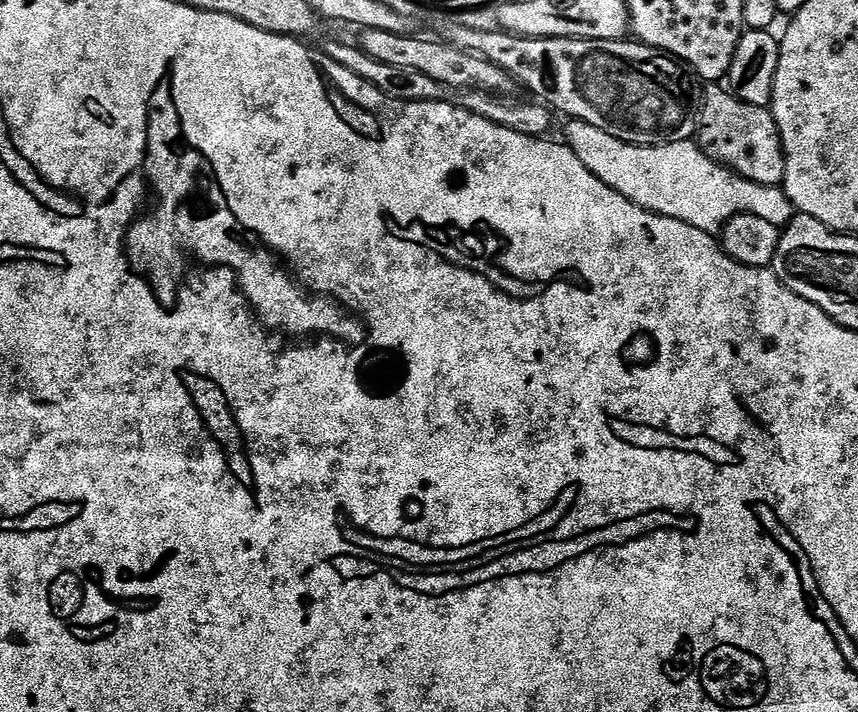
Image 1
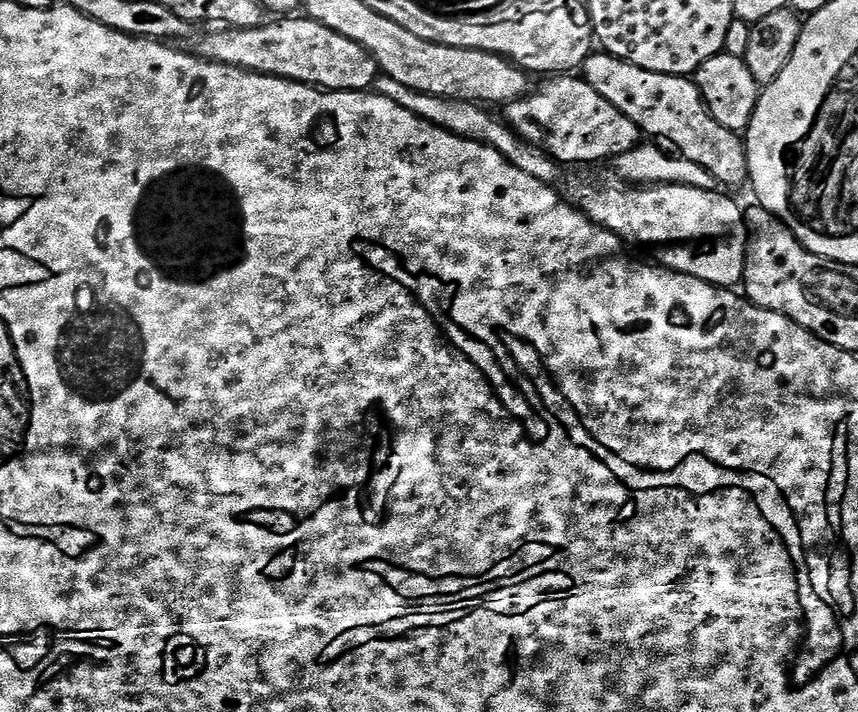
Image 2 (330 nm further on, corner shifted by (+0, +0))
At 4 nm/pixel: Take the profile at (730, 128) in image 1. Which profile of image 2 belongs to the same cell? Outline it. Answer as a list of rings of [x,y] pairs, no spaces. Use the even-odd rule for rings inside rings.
[[[603,50],[593,51],[587,56],[582,65],[582,78],[594,86],[606,102],[618,106],[630,122],[640,127],[645,137],[665,140],[660,141],[665,145],[673,144],[676,147],[673,149],[685,160],[698,162],[702,170],[710,170],[717,185],[728,189],[740,188],[743,184],[745,187],[749,183],[748,150],[741,133],[726,130],[726,126],[714,122],[695,79],[654,74],[654,70],[642,70],[642,66],[634,66],[629,60],[619,60]]]

